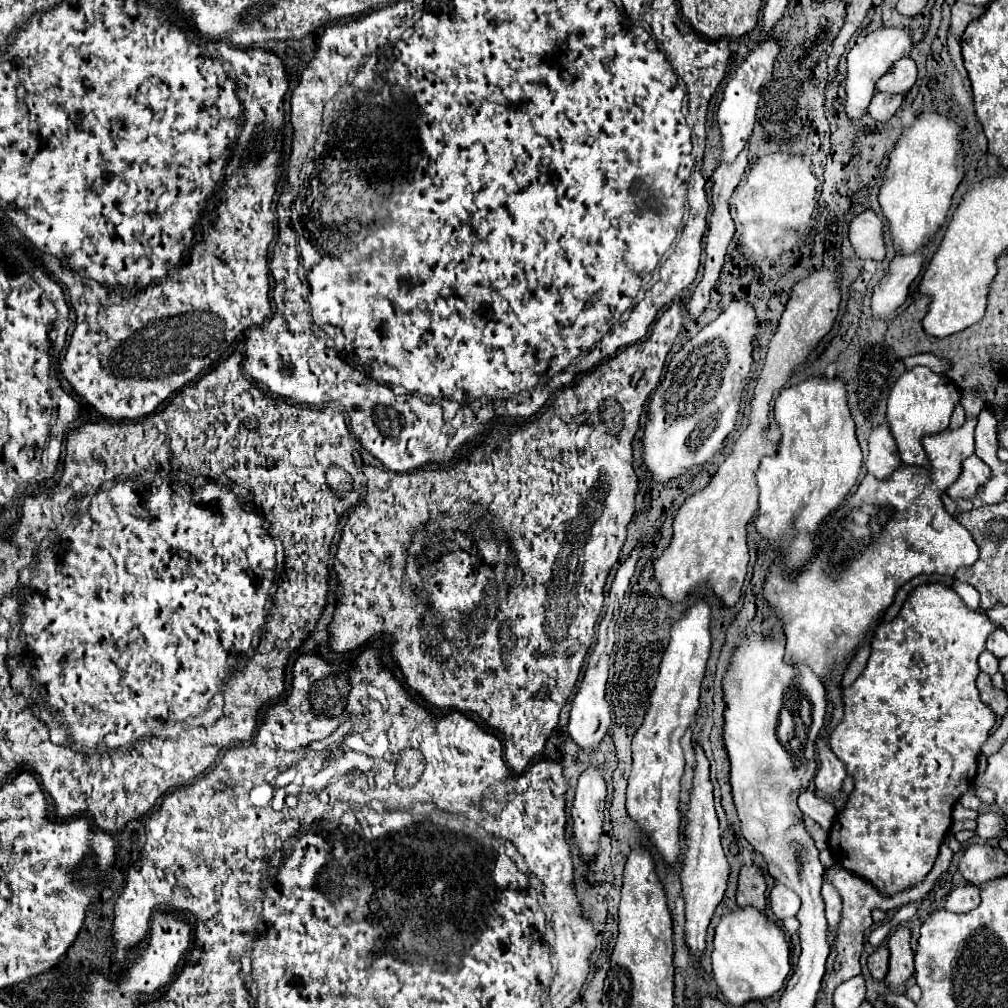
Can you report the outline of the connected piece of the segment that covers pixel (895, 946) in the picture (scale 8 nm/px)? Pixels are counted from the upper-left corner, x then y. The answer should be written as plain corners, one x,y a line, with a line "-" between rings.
897,928
895,934
889,938
889,972
885,976
885,982
891,986
905,984
913,976
913,950
909,946
909,930

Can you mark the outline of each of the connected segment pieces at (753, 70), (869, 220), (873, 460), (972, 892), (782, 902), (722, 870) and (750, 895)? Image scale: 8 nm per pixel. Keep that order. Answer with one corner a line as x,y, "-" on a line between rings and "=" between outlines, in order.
765,38
747,56
747,60
737,68
733,80
723,90
723,100
717,108
717,126
721,132
721,144
723,144
723,152
721,152
723,164
731,164
739,156
739,152
745,148
745,144
753,132
759,94
761,94
761,88
771,80
773,62
775,62
777,54
779,54
779,44
773,38
=
863,210
849,224
849,240
859,258
883,260
885,258
885,240
883,240
883,222
873,210
=
883,424
871,432
869,456
867,456
865,464
867,464
867,470
879,480
889,478
901,466
899,450
897,450
895,440
891,438
887,424
=
965,884
965,886
957,886
949,892
947,896
947,902
945,902
945,908
951,910
951,912
969,912
973,908
977,908
981,902
979,898
979,886
973,886
973,884
=
775,884
773,890
769,892
769,902
771,902
771,910
773,914
783,920
787,916
795,916
799,906
801,906
801,900
797,898
795,892
791,892
789,888
785,888
783,884
=
695,746
695,768
693,768
693,784
691,784
691,800
689,800
689,822
685,826
685,842
687,852
683,860
681,884
683,884
683,900
685,900
685,914
683,914
683,930
685,942
691,948
691,954
699,958
705,950
705,934
711,922
713,910
723,898
727,888
729,864
719,840
719,824
713,808
713,786
709,782
709,762
703,754
701,746
=
747,864
741,868
737,886
737,906
753,906
759,912
765,910
765,880
755,864

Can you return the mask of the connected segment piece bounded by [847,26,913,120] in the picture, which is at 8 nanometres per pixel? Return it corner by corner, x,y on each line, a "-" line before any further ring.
881,26
865,36
863,42
855,44
847,54
847,114
853,120
859,120
861,114
867,110
873,94
875,82
891,70
891,66
905,56
913,46
911,32
899,26

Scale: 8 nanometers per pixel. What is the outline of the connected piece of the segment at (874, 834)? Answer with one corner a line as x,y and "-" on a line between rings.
921,584
911,592
911,596
905,600
903,608
899,610
899,614
891,622
883,622
875,628
873,640
871,640
871,656
869,656
865,670
851,686
847,686
843,690
845,716
843,716
841,724
831,732
829,742
831,742
831,750
837,754
837,758
845,762
847,774
853,776
855,788
847,798
847,806
835,816
835,822
829,832
829,850
831,850
831,856
837,864
841,864
845,870
851,870
853,874
869,880
879,890
879,894
893,896
893,894
921,882
931,872
931,868
937,860
937,854
939,854
939,846
951,826
951,808
957,802
957,798
963,792
967,792
973,778
977,776
977,756
981,752
981,744
987,740
989,730
995,724
995,714
991,712
989,706
985,706
979,700
979,690
975,686
975,678
979,674
977,658
985,650
985,640
995,628
997,628
997,624
991,622
985,612
969,610
953,588
947,588
943,584

